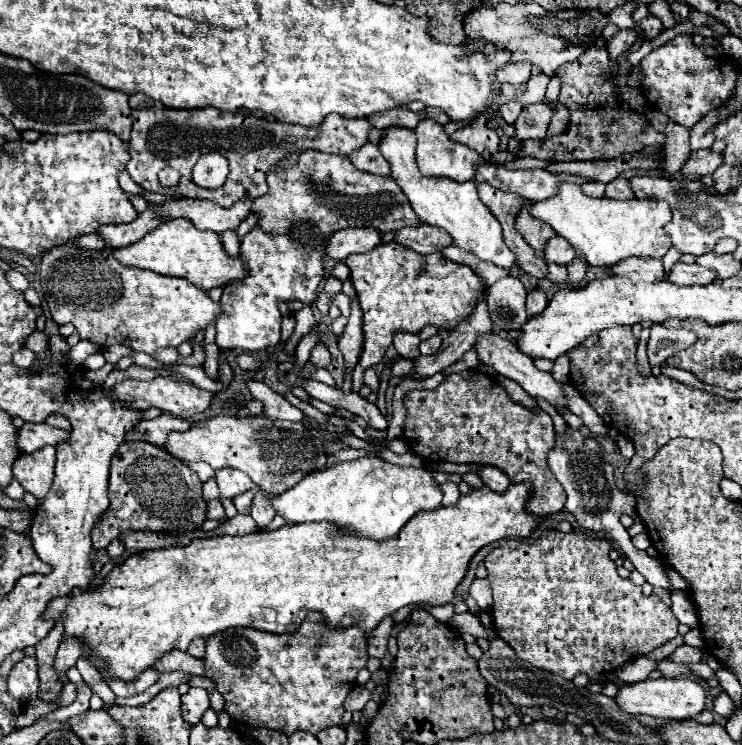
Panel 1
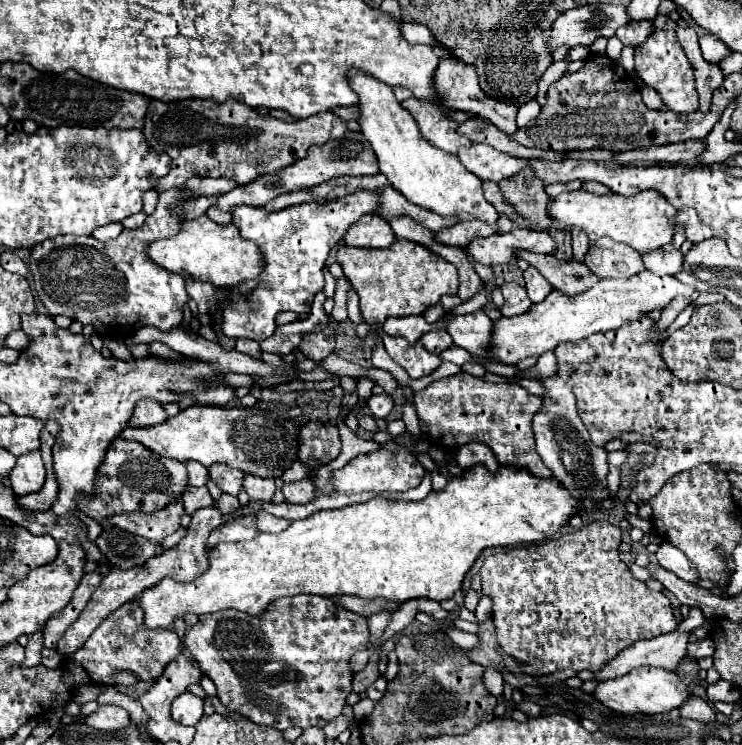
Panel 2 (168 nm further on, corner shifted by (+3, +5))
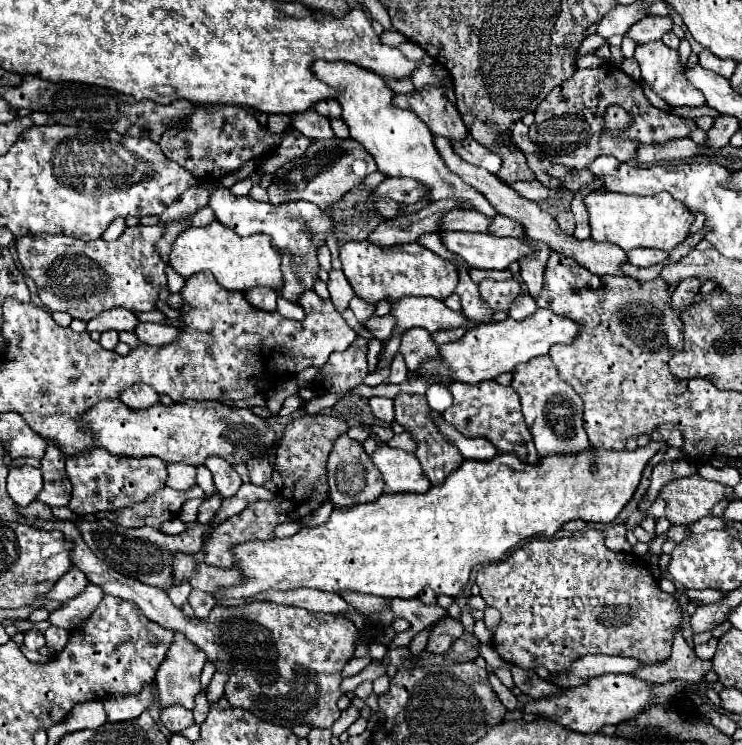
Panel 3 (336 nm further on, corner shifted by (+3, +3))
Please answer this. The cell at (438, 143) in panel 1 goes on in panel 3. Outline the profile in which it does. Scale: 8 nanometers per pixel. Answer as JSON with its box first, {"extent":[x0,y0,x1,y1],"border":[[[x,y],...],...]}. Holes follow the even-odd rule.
{"extent":[393,87,467,139],"border":[[[423,87],[411,95],[395,95],[393,103],[395,107],[415,111],[435,135],[447,139],[465,139],[467,135],[457,107],[443,95],[441,87]]]}

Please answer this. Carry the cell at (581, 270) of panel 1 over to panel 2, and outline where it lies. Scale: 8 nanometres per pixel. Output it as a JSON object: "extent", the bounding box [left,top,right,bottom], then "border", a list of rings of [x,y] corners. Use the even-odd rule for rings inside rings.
{"extent":[571,229,589,261],"border":[[[571,229],[571,233],[573,233],[573,259],[575,261],[583,261],[585,253],[589,249],[589,239],[579,229]]]}

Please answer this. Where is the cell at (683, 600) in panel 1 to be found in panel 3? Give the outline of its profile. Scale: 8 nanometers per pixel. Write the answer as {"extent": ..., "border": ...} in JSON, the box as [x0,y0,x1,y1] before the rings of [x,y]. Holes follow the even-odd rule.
{"extent":[632,629,711,683],"border":[[[677,629],[673,639],[671,656],[669,661],[661,665],[646,665],[638,668],[632,675],[652,683],[667,683],[673,679],[683,679],[689,683],[697,683],[705,677],[705,673],[711,669],[711,661],[701,661],[694,650],[691,649],[682,633]]]}

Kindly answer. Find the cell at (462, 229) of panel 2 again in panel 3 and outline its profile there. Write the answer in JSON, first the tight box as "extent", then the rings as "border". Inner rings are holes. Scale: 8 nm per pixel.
{"extent":[489,215,525,237],"border":[[[495,215],[489,229],[493,235],[499,235],[499,237],[525,237],[525,229],[521,227],[521,223],[503,215]]]}

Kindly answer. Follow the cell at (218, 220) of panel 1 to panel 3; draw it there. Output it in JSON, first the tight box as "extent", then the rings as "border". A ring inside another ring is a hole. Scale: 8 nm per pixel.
{"extent":[269,139,377,211],"border":[[[329,139],[329,141],[313,141],[305,155],[291,159],[283,167],[275,171],[275,179],[269,193],[269,203],[289,203],[289,201],[311,201],[321,211],[329,211],[335,203],[343,199],[343,195],[359,185],[367,175],[377,171],[373,157],[361,147],[361,143],[349,139]]]}

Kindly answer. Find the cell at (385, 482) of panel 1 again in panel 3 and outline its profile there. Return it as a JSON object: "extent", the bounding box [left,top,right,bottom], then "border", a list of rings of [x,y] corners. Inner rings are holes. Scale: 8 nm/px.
{"extent":[371,445,431,493],"border":[[[389,445],[379,447],[371,455],[377,469],[383,473],[385,491],[389,493],[427,493],[431,483],[421,469],[415,453],[407,453],[403,449],[393,449]]]}

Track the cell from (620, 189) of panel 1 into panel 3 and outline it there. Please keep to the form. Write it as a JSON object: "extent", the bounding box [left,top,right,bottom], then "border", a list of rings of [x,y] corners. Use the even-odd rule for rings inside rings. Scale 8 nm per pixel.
{"extent":[547,163,595,193],"border":[[[553,163],[553,165],[547,169],[547,173],[553,175],[553,177],[557,177],[557,179],[561,181],[561,185],[565,185],[565,187],[567,187],[569,191],[573,191],[573,193],[579,191],[583,185],[591,183],[593,177],[595,177],[589,169],[577,171],[577,169],[569,169],[569,167],[557,165],[557,163]]]}

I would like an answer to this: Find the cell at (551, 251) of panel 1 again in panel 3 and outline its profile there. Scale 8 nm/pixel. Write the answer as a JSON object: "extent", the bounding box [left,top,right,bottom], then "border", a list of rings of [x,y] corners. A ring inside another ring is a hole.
{"extent":[441,231,531,269],"border":[[[441,231],[441,241],[451,253],[461,255],[475,269],[507,269],[511,261],[531,253],[531,247],[521,239],[497,237],[489,233]]]}

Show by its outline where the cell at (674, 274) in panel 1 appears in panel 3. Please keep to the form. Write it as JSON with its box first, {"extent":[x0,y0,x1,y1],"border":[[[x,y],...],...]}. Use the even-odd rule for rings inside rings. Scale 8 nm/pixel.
{"extent":[627,249,669,267],"border":[[[637,249],[637,251],[629,251],[627,255],[629,255],[629,263],[635,267],[651,267],[669,257],[667,251],[653,251],[653,249]]]}

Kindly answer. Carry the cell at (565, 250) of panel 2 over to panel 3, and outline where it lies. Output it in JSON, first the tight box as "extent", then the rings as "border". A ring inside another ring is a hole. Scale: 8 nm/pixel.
{"extent":[555,209,575,235],"border":[[[565,209],[563,213],[559,213],[555,219],[557,219],[557,223],[559,223],[559,227],[561,227],[563,233],[571,235],[575,231],[575,219],[573,219],[573,213],[569,209]]]}

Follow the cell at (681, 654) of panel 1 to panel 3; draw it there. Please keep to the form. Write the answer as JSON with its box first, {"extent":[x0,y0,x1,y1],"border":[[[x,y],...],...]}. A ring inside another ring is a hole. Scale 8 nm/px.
{"extent":[695,639,717,659],"border":[[[711,639],[711,641],[705,643],[705,645],[697,645],[697,647],[695,647],[695,655],[697,655],[699,659],[713,659],[715,649],[717,649],[717,639]]]}

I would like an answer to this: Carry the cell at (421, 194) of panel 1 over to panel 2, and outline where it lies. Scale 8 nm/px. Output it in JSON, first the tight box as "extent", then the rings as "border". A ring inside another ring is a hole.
{"extent":[349,69,497,225],"border":[[[351,69],[349,83],[359,95],[359,125],[377,155],[379,171],[389,177],[389,183],[405,199],[423,209],[439,213],[441,217],[457,217],[459,221],[479,219],[489,225],[497,223],[497,211],[489,201],[485,201],[481,181],[461,165],[457,155],[435,149],[421,137],[415,119],[407,109],[401,107],[389,85],[357,69]]]}

